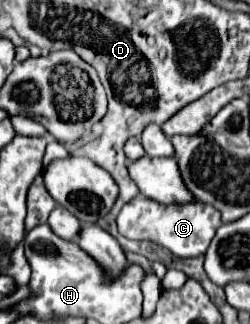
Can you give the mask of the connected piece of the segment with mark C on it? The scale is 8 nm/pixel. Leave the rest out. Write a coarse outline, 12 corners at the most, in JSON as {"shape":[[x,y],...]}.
{"shape":[[138,195],[118,215],[128,239],[178,257],[204,255],[222,225],[194,201],[162,205]]}

